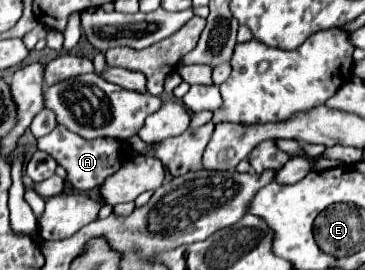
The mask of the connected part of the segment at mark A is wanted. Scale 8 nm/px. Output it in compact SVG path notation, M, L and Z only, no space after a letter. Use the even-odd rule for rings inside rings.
M56 126L48 136L38 140L38 150L44 150L58 162L58 166L66 170L66 182L72 186L72 190L90 192L122 166L120 144L122 142L116 140L80 140L80 136L76 136L74 132Z

